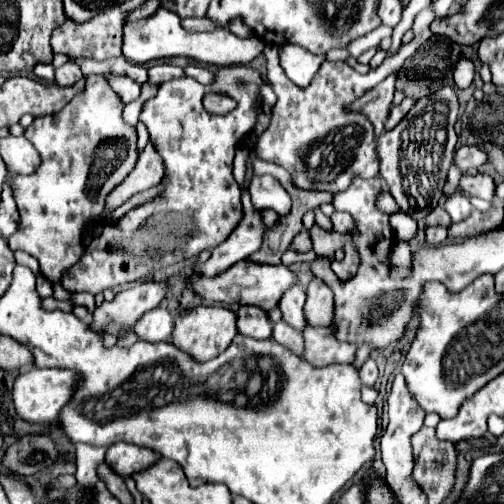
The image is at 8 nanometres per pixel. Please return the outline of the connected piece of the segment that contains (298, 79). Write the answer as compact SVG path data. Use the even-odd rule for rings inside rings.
M286 44L280 48L280 62L292 82L296 82L298 86L306 86L318 66L324 62L324 56L316 56L298 44Z

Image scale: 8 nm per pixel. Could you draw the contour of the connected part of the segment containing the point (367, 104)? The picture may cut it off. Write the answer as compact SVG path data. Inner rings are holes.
M384 80L376 88L368 90L364 96L354 100L346 110L348 112L360 112L364 114L372 126L374 126L374 136L378 138L384 132L384 122L390 112L390 102L394 96L394 80Z

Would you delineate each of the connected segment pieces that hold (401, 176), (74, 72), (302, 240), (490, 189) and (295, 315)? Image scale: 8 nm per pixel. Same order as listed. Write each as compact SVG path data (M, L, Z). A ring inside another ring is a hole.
M444 86L438 92L420 98L394 130L384 132L378 138L376 154L380 158L380 176L386 180L398 206L418 220L424 218L442 198L442 188L458 140L454 132L456 118L458 98L450 86ZM426 120L428 124L424 124Z
M68 62L68 64L60 66L60 68L56 68L56 82L60 86L72 86L80 78L82 78L82 72L80 72L80 66L76 62Z
M302 230L302 232L294 238L294 250L298 250L298 252L308 252L308 250L312 250L312 240L310 240L308 230Z
M464 174L462 180L460 180L460 186L464 188L464 192L468 196L478 196L478 198L484 198L484 200L492 200L494 190L496 190L494 180L486 174L476 174L476 176Z
M302 286L290 288L284 294L284 300L280 300L280 310L284 316L284 322L288 322L298 332L304 332L308 322L304 318L304 302L306 302L306 290Z

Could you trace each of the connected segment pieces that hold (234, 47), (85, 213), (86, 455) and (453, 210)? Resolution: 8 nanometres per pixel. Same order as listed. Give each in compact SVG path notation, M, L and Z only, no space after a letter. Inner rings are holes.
M158 8L158 12L152 18L138 20L134 24L124 26L124 46L122 52L128 60L144 64L148 60L156 58L168 58L168 56L186 56L194 58L206 64L250 64L262 50L264 50L264 40L258 36L248 36L248 38L238 38L230 30L212 30L212 32L188 32L180 26L180 18L166 10Z
M88 76L82 94L58 114L36 118L24 132L38 150L42 162L36 172L16 176L12 182L14 200L20 210L20 224L8 238L8 244L12 250L32 254L40 262L42 274L56 284L62 282L62 274L74 266L84 252L84 224L102 212L104 198L112 186L116 186L138 160L136 130L124 124L122 108L122 100L110 88L106 78ZM126 162L128 170L124 174Z
M74 444L76 448L76 480L80 486L94 486L98 482L96 464L104 460L108 446L90 446L90 444Z
M456 192L456 194L452 194L452 196L446 200L444 210L450 214L452 222L462 222L462 220L466 220L466 218L470 216L470 212L472 212L472 204L470 204L468 196Z

